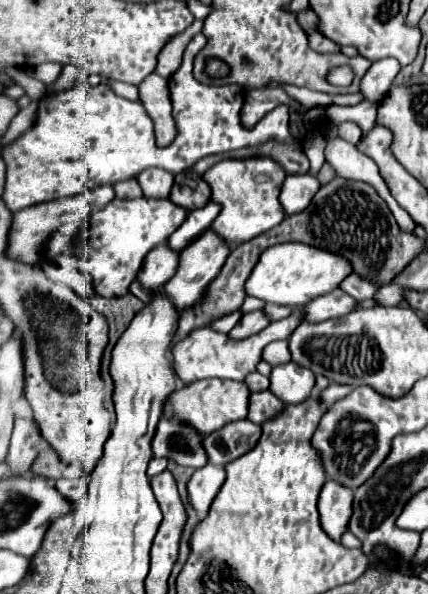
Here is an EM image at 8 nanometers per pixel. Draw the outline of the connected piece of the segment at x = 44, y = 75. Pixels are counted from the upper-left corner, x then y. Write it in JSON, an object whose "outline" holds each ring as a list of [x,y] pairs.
{"outline":[[[43,63],[37,67],[29,69],[30,76],[40,80],[46,85],[56,81],[62,71],[62,66],[57,63]]]}

